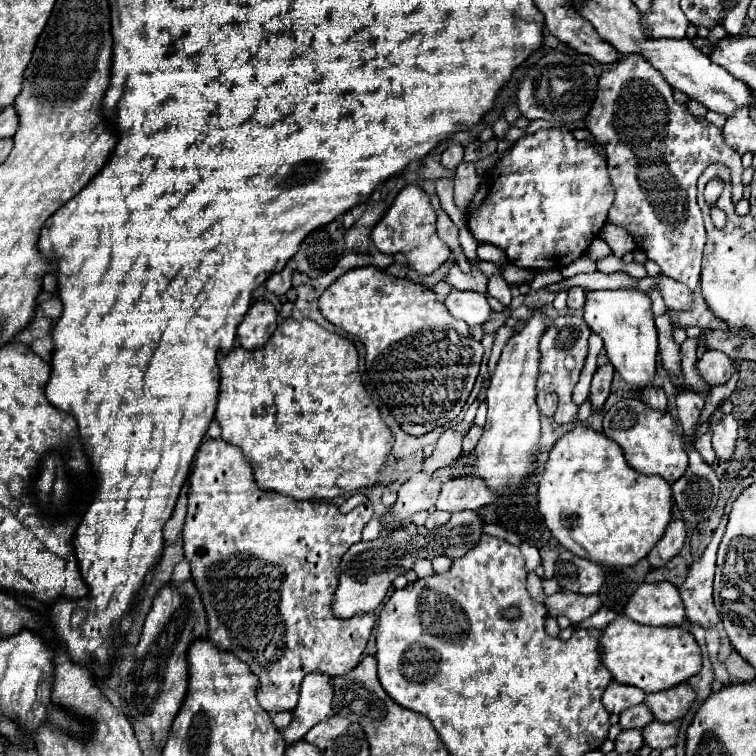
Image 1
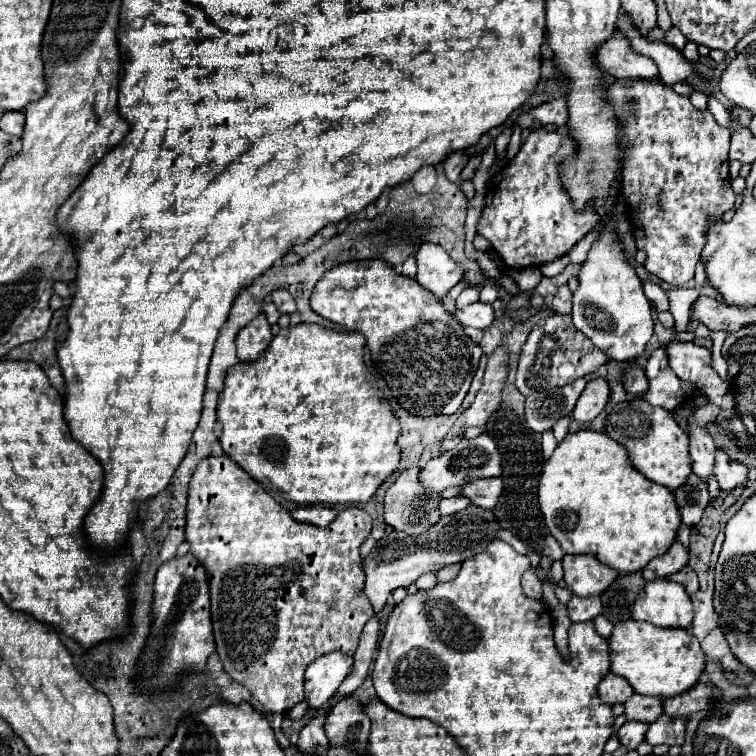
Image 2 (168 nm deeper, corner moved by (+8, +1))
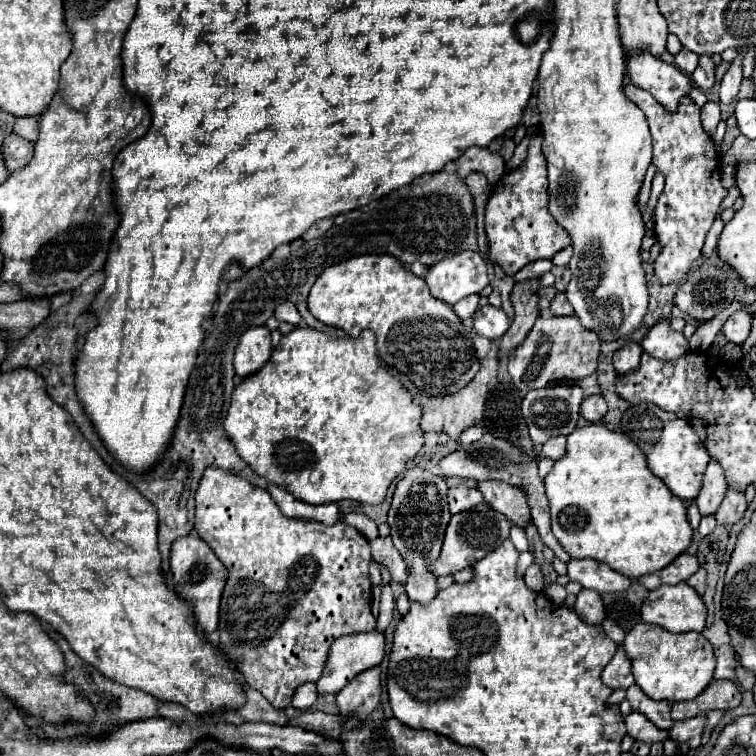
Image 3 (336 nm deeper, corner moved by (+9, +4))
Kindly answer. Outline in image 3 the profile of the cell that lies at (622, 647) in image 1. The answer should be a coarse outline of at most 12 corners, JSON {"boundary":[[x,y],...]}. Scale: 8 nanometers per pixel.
{"boundary":[[639,622],[621,644],[653,700],[697,698],[715,654],[699,632]]}

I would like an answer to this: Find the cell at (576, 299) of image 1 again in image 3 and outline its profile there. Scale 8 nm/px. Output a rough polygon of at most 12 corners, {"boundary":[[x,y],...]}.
{"boundary":[[563,292],[553,298],[551,312],[555,316],[571,316],[569,306]]}

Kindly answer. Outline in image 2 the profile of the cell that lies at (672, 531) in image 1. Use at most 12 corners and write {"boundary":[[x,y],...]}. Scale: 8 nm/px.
{"boundary":[[676,539],[642,569],[646,581],[680,571],[688,549]]}

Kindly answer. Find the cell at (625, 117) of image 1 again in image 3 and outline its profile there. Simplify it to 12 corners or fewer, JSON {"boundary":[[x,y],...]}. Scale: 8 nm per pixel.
{"boundary":[[625,86],[665,174],[655,272],[679,282],[727,194],[691,98],[671,114]]}

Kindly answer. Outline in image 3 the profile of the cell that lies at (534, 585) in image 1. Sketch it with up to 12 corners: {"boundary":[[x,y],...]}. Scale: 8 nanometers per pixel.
{"boundary":[[531,564],[525,572],[525,584],[541,592],[543,574],[537,564]]}

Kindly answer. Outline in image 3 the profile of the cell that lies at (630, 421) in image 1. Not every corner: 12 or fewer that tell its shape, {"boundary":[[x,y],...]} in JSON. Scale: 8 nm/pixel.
{"boundary":[[631,406],[621,430],[685,502],[711,456],[677,414]]}

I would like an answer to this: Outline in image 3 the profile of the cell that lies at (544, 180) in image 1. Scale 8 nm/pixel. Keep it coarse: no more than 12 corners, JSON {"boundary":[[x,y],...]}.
{"boundary":[[541,134],[493,188],[487,256],[507,276],[567,248]]}

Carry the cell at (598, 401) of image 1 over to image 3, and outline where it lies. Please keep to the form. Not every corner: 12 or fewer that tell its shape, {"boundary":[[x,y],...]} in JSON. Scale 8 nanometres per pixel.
{"boundary":[[589,396],[581,404],[581,416],[599,422],[607,414],[603,396]]}

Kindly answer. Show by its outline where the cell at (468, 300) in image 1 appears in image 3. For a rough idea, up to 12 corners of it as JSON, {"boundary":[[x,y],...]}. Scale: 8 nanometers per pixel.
{"boundary":[[489,304],[473,316],[475,332],[499,340],[509,330],[509,316]]}

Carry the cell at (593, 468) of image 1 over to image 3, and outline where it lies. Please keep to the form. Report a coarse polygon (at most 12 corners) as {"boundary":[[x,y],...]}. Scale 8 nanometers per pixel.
{"boundary":[[567,436],[545,478],[571,558],[627,578],[691,546],[685,502],[635,442]]}

